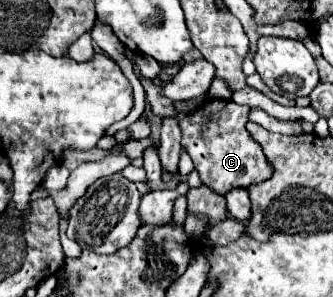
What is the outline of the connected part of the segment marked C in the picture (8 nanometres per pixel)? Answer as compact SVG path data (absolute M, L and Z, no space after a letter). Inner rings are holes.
M141 78L141 84L147 92L153 112L159 118L173 116L179 120L179 126L183 130L181 146L193 158L195 170L199 172L203 184L207 184L209 188L213 188L219 194L227 194L235 186L247 188L255 182L267 180L271 176L273 168L269 166L267 158L263 156L263 150L257 146L257 142L245 130L247 112L249 112L247 106L235 106L235 102L231 102L231 100L211 100L193 114L177 114L173 110L173 102L159 94L161 92L159 86L153 86L145 78Z

